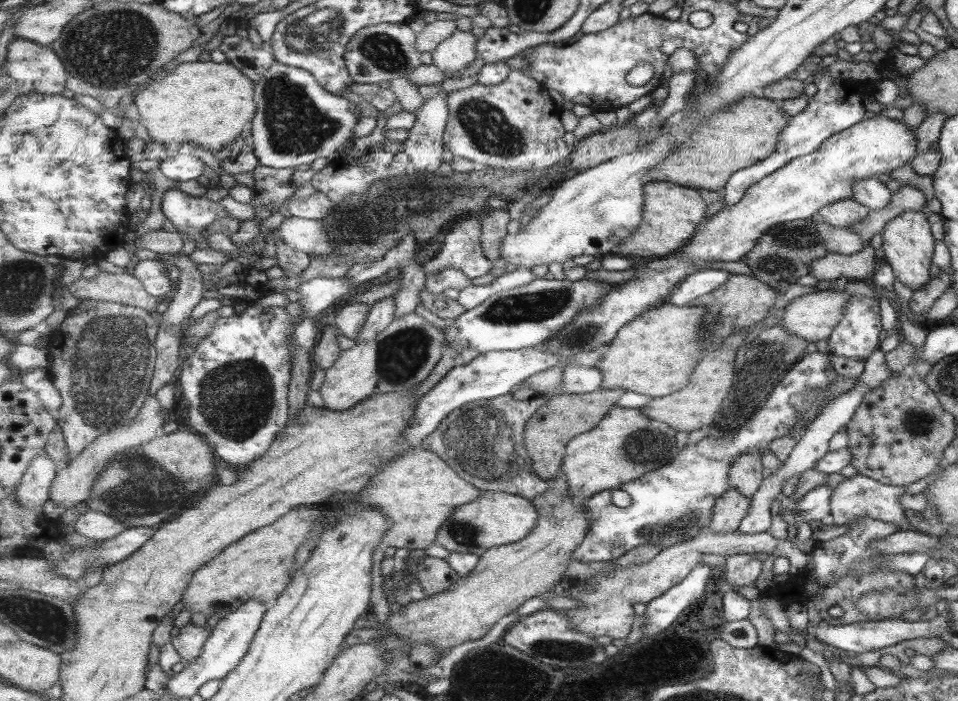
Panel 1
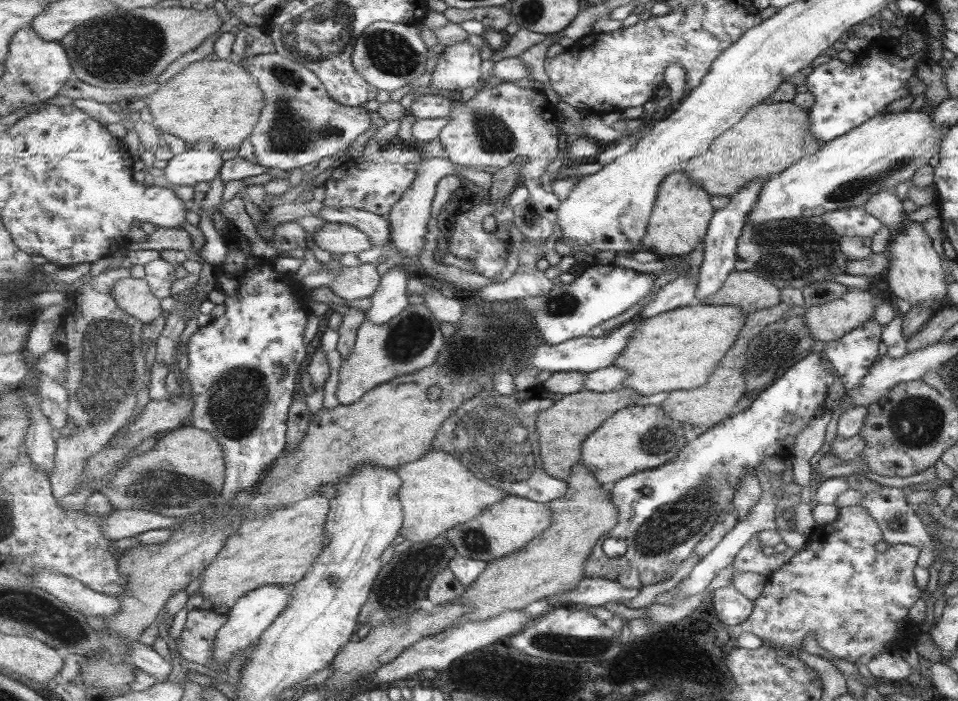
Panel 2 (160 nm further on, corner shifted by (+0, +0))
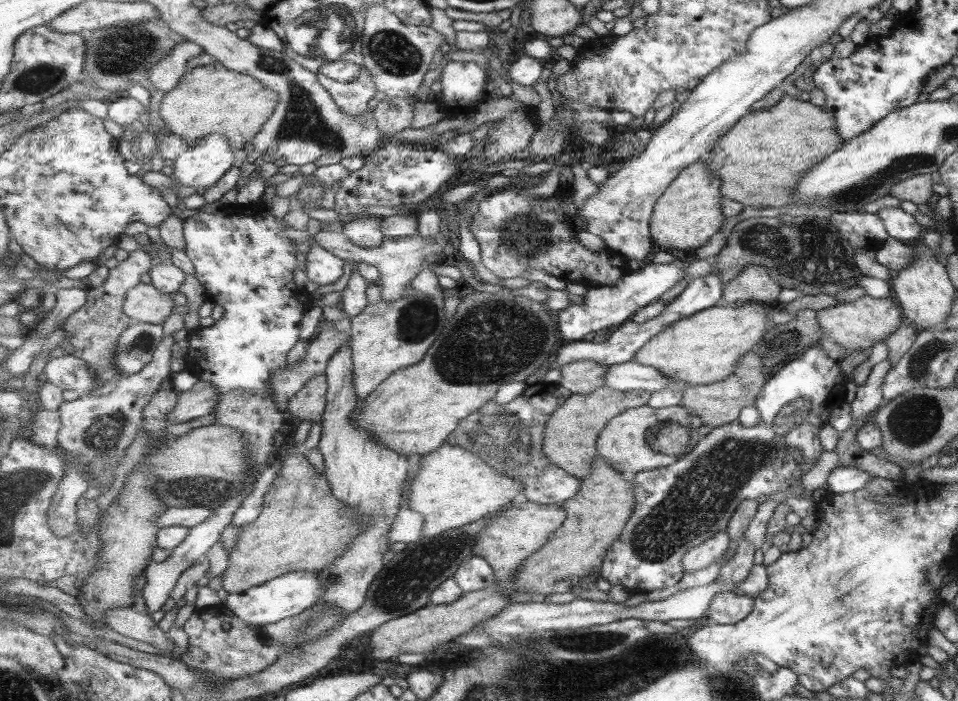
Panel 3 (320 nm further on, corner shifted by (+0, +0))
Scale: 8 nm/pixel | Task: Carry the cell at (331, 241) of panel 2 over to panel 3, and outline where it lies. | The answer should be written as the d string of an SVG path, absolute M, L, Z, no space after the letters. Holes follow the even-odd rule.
M360 217L344 226L344 235L361 248L375 248L382 246L386 237L381 230L381 217Z

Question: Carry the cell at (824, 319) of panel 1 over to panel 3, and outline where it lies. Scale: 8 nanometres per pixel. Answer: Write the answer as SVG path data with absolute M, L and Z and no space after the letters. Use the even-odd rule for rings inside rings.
M867 295L851 303L827 307L815 314L822 332L828 334L831 340L845 348L847 352L870 349L875 342L888 338L904 322L903 314L889 298L873 299Z

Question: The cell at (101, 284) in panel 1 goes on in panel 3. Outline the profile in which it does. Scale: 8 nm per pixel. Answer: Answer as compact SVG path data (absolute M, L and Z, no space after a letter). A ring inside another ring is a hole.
M152 283L138 284L125 298L124 312L134 323L163 324L175 313L173 294L165 294Z

